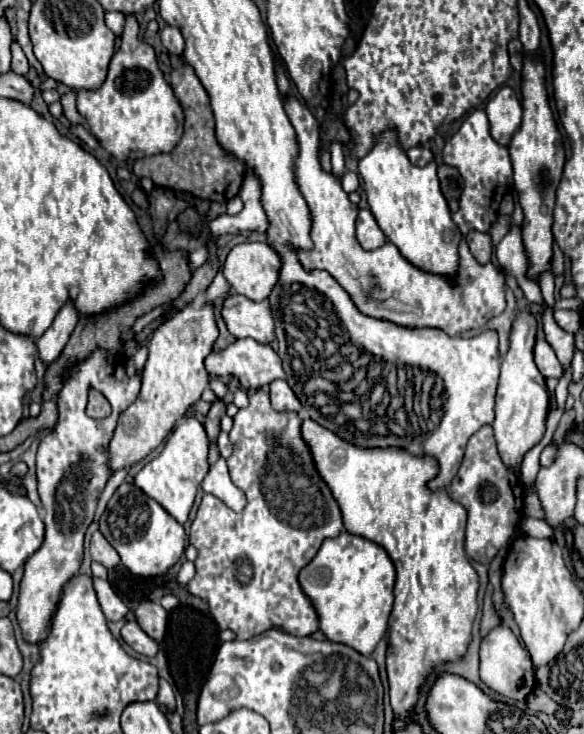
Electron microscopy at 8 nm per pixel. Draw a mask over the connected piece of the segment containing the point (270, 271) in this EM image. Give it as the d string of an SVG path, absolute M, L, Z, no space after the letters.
M244 242L228 252L224 276L234 292L260 302L276 284L278 268L280 256L266 242Z

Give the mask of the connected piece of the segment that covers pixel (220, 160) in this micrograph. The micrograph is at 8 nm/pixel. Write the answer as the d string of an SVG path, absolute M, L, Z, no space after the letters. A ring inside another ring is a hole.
M184 64L180 68L174 68L170 72L170 86L184 110L184 134L172 152L138 160L134 164L134 174L140 178L142 176L150 178L156 186L178 190L178 192L190 192L204 200L226 202L234 198L244 182L244 166L218 146L214 138L214 116L210 110L210 98L204 86L200 84L198 76L194 74L192 66ZM230 186L232 192L228 192Z

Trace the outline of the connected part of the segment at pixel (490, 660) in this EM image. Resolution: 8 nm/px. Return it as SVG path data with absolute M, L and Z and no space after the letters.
M504 624L492 628L480 644L480 680L496 694L512 700L526 700L536 688L536 668L530 660L530 654L520 646L514 632Z

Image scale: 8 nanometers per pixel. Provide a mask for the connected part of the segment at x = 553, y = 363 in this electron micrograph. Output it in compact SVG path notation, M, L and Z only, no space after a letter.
M540 336L534 342L534 362L538 366L538 370L542 372L542 376L546 378L560 378L562 376L562 366L554 354L554 350L550 348L550 344Z

